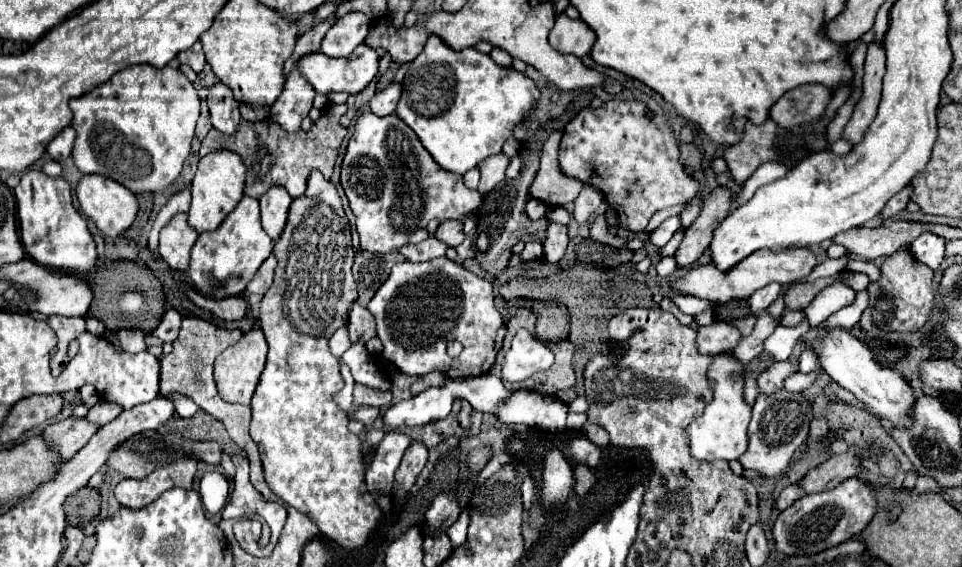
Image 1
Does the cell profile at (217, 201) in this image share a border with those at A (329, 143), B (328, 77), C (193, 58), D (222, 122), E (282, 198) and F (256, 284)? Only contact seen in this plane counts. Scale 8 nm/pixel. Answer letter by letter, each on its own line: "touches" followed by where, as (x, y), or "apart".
A: touches (241, 160)
B: apart
C: apart
D: apart
E: apart
F: apart

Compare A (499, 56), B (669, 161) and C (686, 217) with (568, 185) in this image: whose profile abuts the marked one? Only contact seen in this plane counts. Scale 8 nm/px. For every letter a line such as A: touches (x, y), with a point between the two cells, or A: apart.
A: apart
B: touches (558, 163)
C: apart

